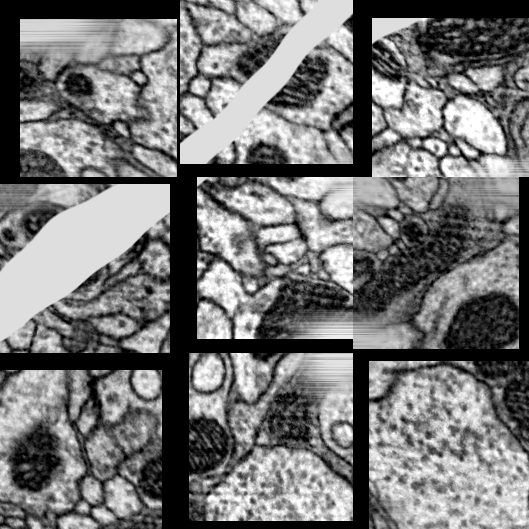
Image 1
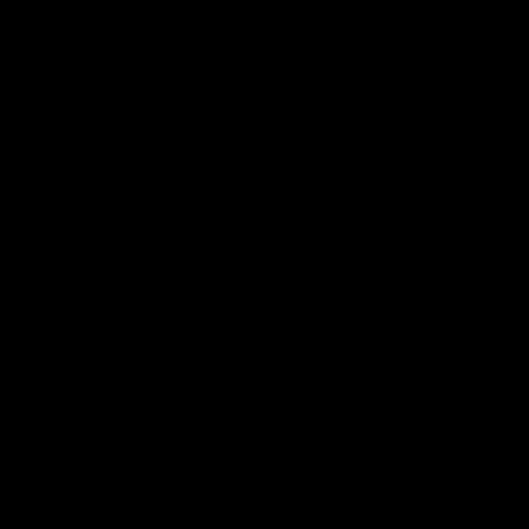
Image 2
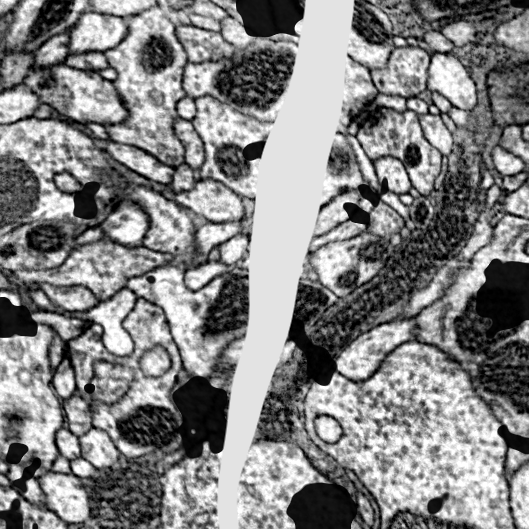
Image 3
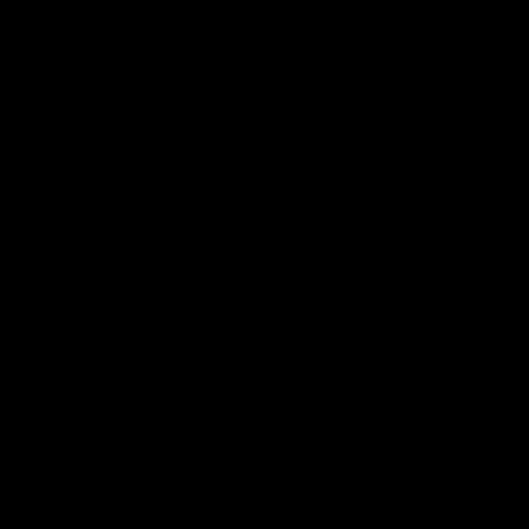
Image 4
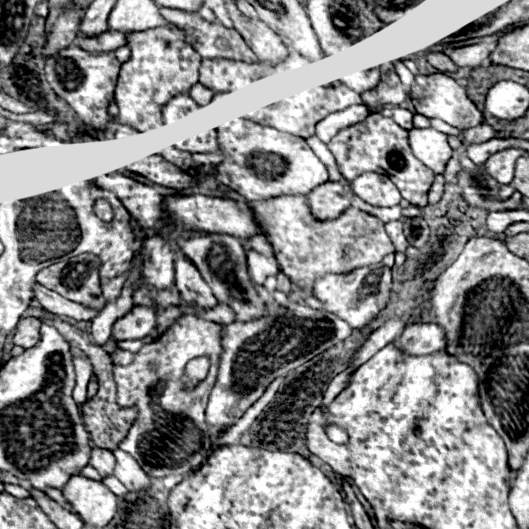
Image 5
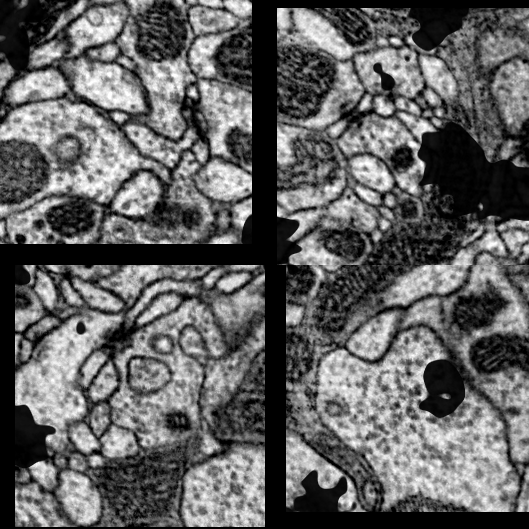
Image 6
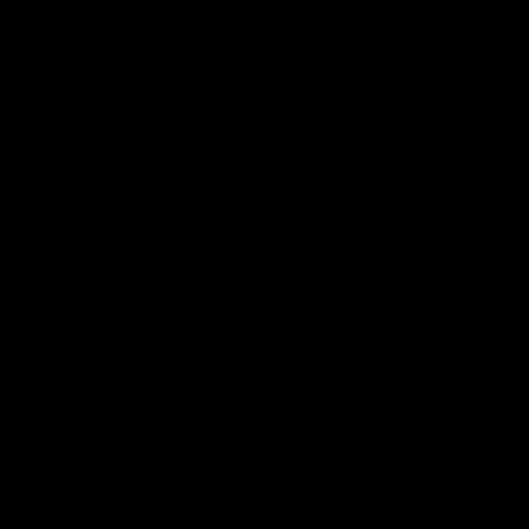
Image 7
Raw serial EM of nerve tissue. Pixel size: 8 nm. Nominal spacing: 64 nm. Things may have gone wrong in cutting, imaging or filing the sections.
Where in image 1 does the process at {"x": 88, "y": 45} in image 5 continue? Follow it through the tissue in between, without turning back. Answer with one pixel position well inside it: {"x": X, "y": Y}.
{"x": 128, "y": 65}

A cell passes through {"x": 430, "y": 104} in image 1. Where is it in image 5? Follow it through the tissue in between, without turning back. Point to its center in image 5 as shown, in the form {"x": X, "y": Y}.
{"x": 391, "y": 92}

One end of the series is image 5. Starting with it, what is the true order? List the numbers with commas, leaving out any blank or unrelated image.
5, 1, 3, 6

